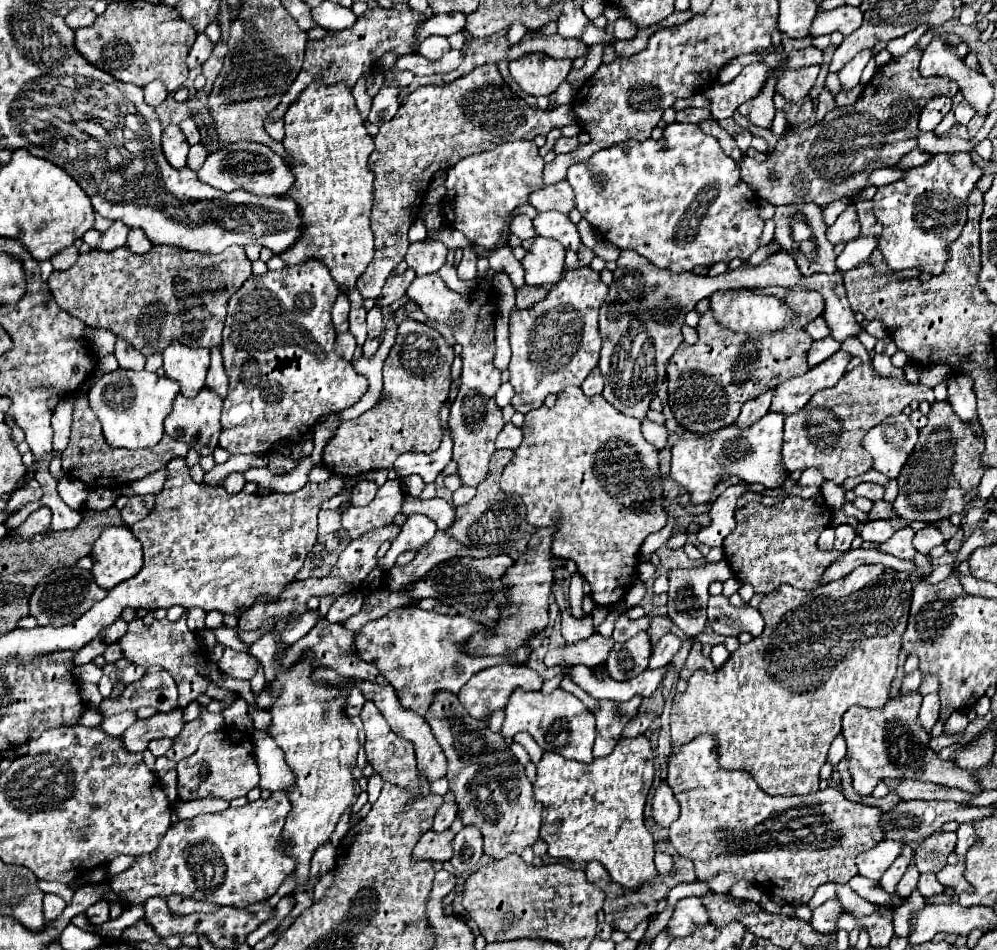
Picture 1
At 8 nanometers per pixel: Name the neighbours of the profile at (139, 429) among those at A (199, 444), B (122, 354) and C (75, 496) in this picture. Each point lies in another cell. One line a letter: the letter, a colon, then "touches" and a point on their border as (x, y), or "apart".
A: touches (169, 413)
B: touches (131, 369)
C: apart

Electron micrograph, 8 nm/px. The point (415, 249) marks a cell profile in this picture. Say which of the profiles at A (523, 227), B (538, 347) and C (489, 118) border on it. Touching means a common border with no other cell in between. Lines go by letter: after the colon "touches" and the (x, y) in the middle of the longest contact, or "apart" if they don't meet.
A: apart
B: apart
C: touches (406, 252)

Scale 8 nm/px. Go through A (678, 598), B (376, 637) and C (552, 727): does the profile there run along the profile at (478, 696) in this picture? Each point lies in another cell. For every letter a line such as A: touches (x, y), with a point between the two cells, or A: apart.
A: apart
B: touches (480, 670)
C: touches (522, 689)

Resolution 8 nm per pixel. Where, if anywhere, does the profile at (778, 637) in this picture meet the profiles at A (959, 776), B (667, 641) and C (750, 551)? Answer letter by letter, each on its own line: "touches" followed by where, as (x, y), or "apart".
A: touches (861, 706)
B: apart
C: touches (794, 587)

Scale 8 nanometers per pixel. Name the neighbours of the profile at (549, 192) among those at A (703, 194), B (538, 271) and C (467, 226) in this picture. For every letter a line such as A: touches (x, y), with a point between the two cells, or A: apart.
A: touches (573, 192)
B: apart
C: touches (534, 191)

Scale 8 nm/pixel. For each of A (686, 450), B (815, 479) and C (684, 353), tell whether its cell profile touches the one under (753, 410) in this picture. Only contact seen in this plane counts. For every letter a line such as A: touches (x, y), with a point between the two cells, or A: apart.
A: touches (752, 424)
B: apart
C: touches (750, 400)

